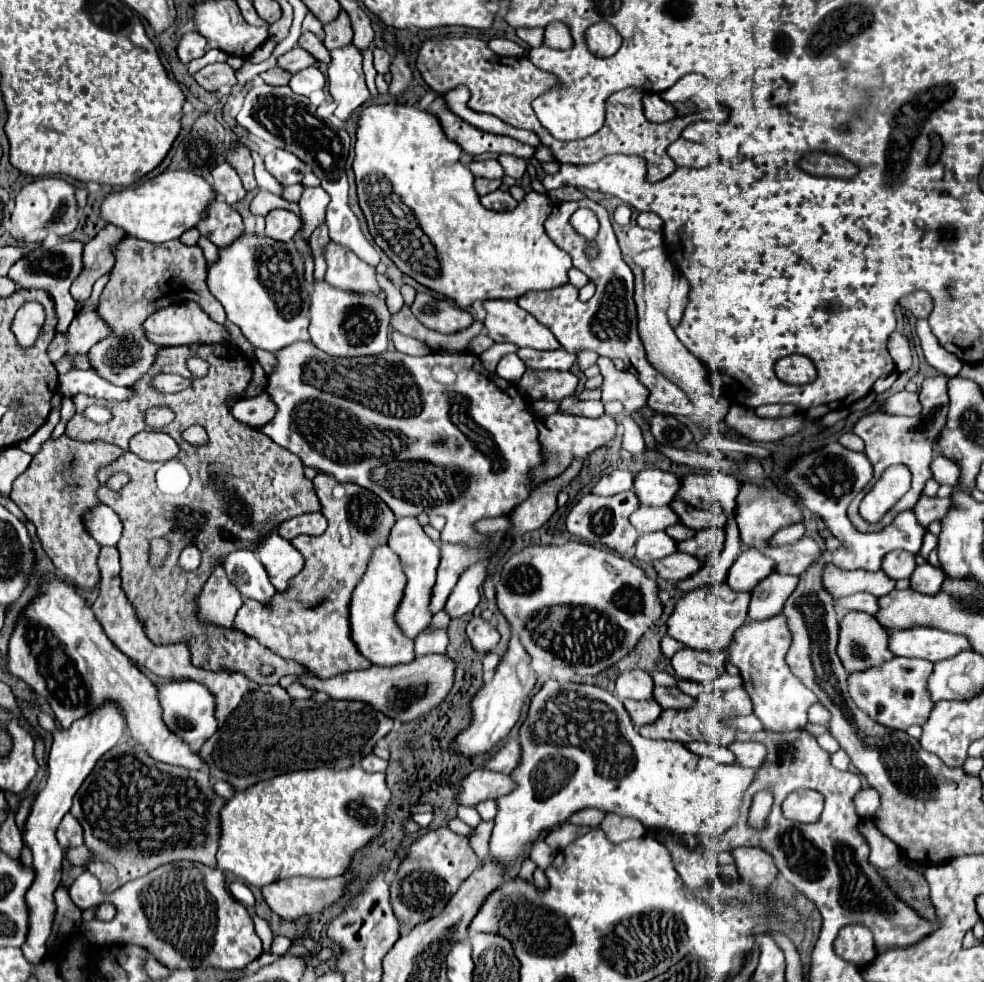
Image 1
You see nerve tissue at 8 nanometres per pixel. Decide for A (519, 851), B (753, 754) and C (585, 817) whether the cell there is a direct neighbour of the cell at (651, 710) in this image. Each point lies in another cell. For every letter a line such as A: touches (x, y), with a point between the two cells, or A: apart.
A: touches (629, 715)
B: apart
C: apart

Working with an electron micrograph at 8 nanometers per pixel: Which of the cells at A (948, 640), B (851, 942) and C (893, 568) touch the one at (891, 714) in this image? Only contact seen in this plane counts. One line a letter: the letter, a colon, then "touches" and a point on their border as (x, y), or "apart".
A: touches (914, 658)
B: apart
C: apart

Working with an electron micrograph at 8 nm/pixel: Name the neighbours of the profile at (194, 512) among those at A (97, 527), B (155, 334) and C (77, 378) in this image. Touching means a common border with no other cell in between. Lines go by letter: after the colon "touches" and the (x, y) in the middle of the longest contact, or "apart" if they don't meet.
A: touches (118, 518)
B: touches (194, 343)
C: touches (104, 398)

